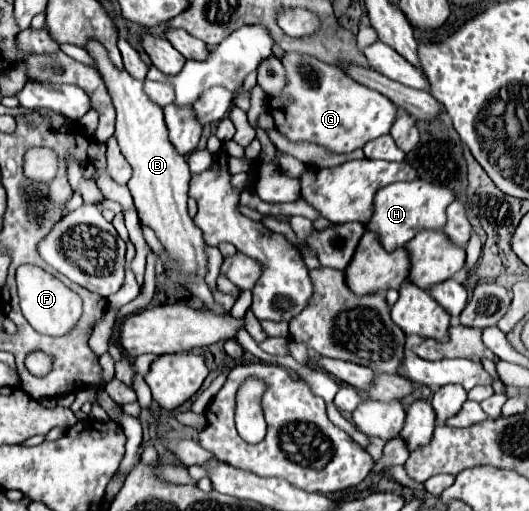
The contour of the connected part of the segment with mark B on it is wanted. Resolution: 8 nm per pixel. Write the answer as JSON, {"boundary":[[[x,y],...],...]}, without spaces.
{"boundary":[[[92,40],[88,42],[86,50],[94,58],[104,78],[104,84],[108,88],[108,94],[112,96],[112,104],[116,108],[114,138],[118,140],[122,154],[126,156],[126,160],[134,170],[128,182],[128,188],[132,192],[140,222],[144,226],[150,226],[158,236],[158,240],[162,242],[164,252],[174,266],[170,276],[172,280],[180,278],[180,274],[184,280],[190,280],[194,276],[204,278],[208,272],[208,254],[206,254],[204,234],[188,216],[188,208],[186,208],[190,170],[184,156],[180,156],[168,140],[168,130],[162,118],[162,110],[156,108],[156,104],[148,100],[148,96],[144,96],[140,80],[134,80],[126,70],[122,72],[112,66],[102,44],[96,44]]]}

